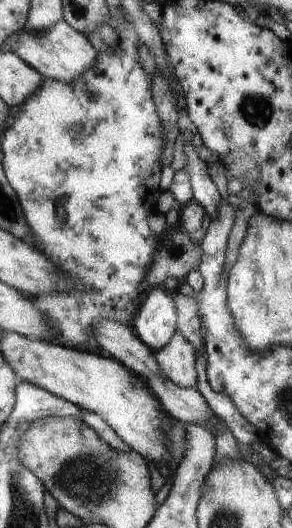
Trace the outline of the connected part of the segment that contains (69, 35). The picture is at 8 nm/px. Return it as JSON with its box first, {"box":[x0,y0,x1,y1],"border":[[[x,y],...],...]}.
{"box":[17,19,98,82],"border":[[[67,19],[61,20],[55,28],[49,28],[45,32],[25,32],[27,28],[24,28],[23,32],[19,33],[19,44],[17,47],[17,52],[19,56],[23,57],[23,60],[26,60],[34,66],[46,79],[49,80],[61,80],[61,82],[75,82],[79,80],[86,70],[93,68],[95,60],[98,59],[98,52],[91,46],[90,40],[87,40],[87,37],[84,33],[80,33],[78,29],[71,28],[71,24],[67,22]]]}

